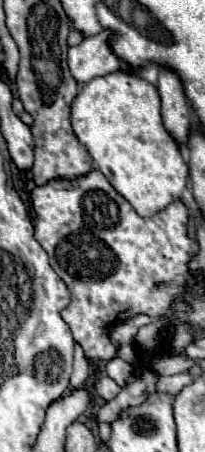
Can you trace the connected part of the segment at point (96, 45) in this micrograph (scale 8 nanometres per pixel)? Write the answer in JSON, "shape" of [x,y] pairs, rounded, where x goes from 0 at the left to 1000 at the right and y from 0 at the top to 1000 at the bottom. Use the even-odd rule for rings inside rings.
{"shape":[[[527,71],[410,84],[400,97],[332,111],[332,146],[351,173],[410,190],[468,168],[546,164],[585,150],[585,133],[527,106]]]}

